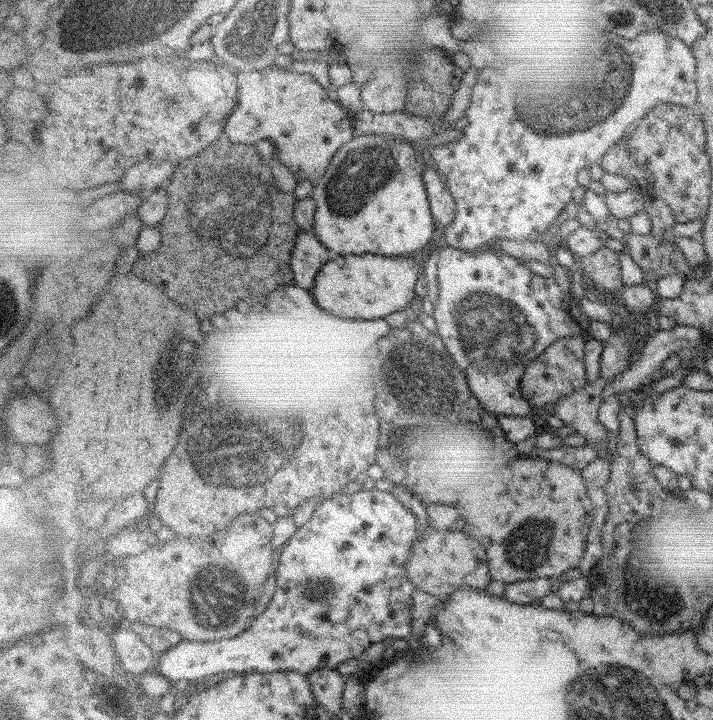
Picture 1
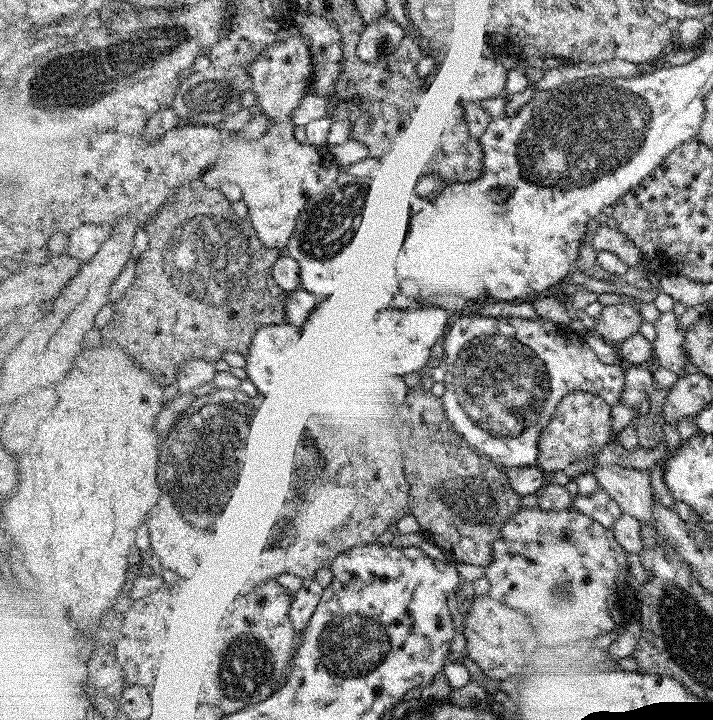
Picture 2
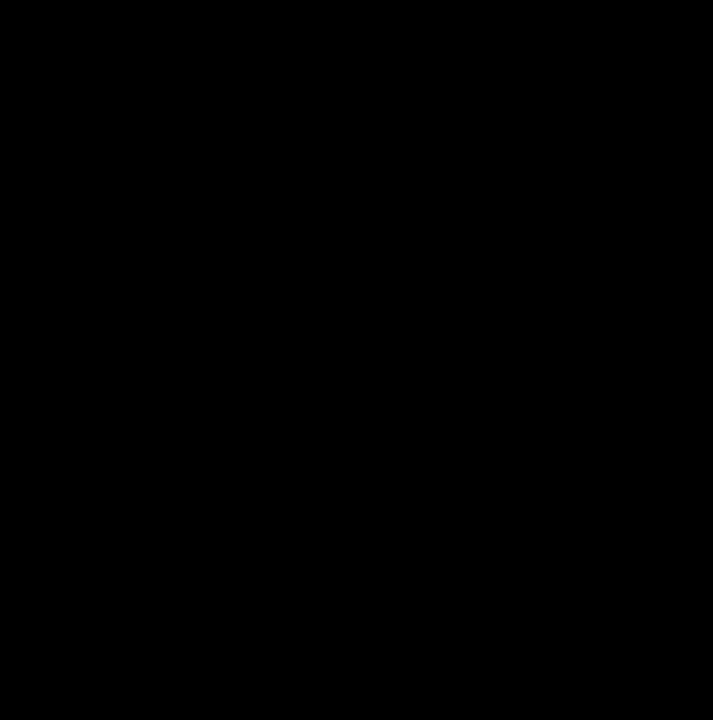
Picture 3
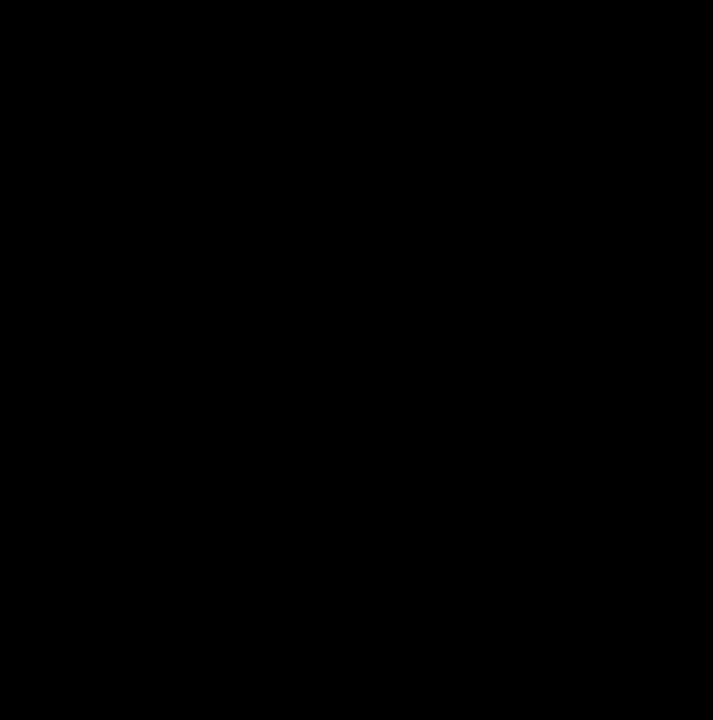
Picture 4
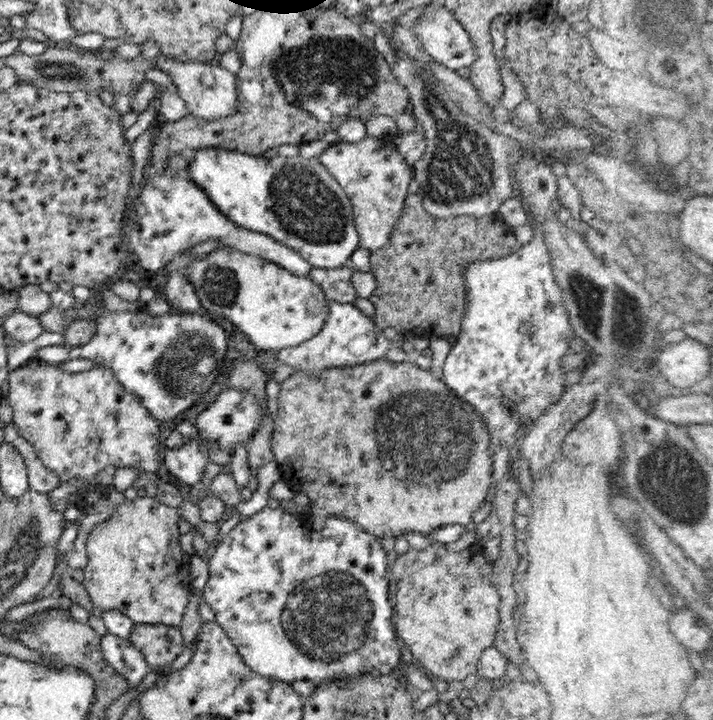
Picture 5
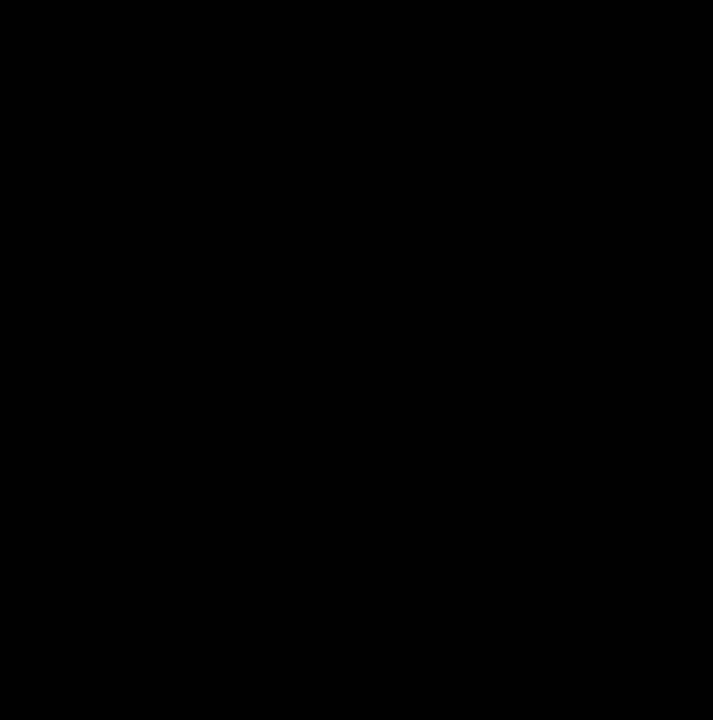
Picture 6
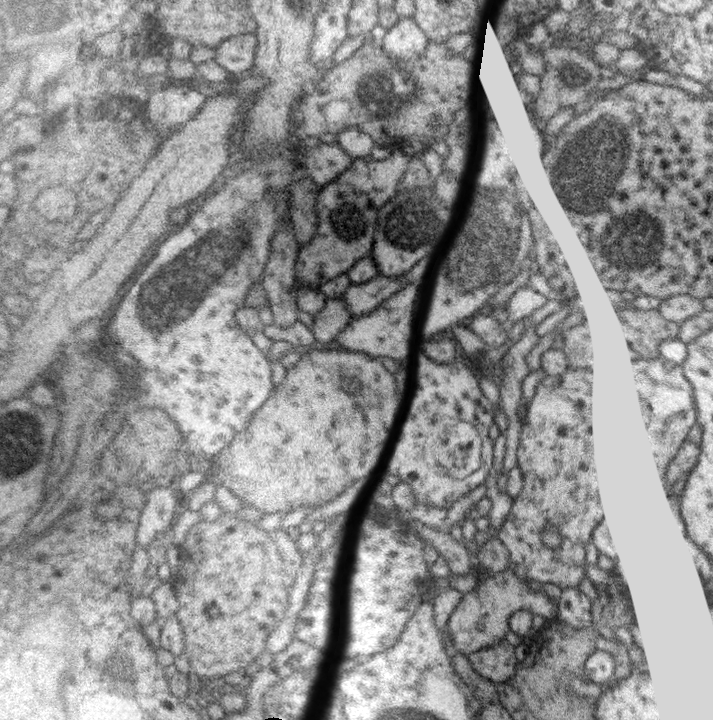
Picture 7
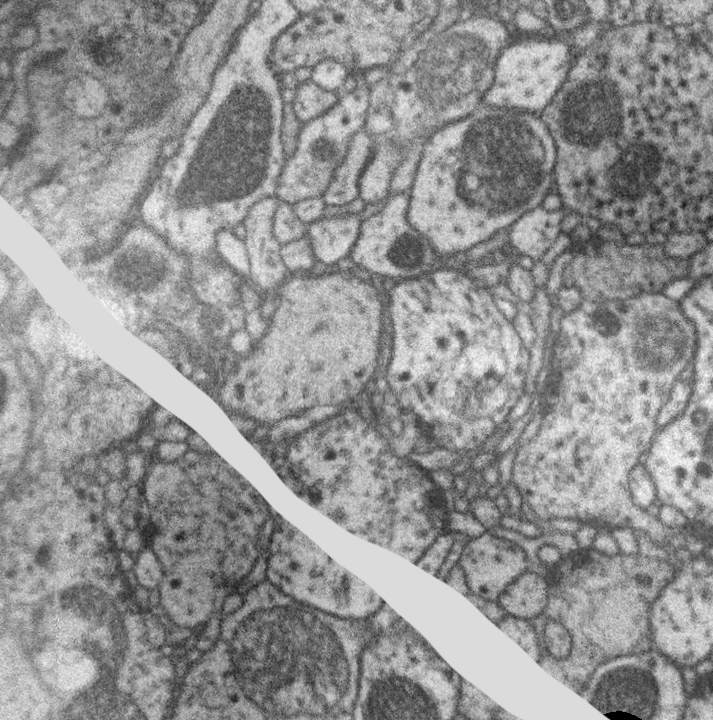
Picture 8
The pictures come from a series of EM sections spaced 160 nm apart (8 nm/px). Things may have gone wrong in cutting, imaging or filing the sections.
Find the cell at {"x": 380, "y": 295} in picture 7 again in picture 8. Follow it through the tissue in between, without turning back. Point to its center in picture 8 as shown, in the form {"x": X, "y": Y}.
{"x": 333, "y": 238}

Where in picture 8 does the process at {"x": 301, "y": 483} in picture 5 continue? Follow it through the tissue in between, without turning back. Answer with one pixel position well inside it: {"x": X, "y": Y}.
{"x": 323, "y": 344}

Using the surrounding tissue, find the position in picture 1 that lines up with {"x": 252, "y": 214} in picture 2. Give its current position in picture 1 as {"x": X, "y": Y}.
{"x": 275, "y": 162}

